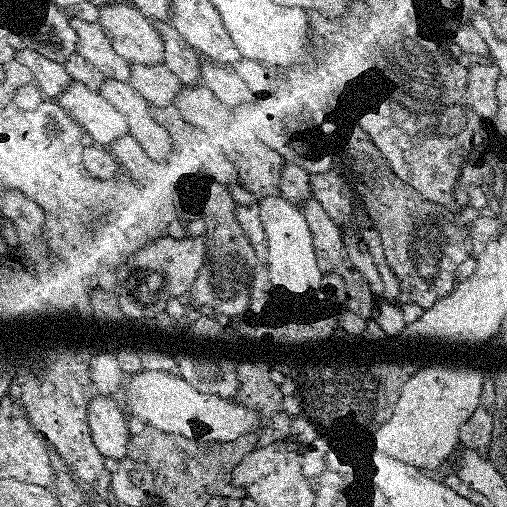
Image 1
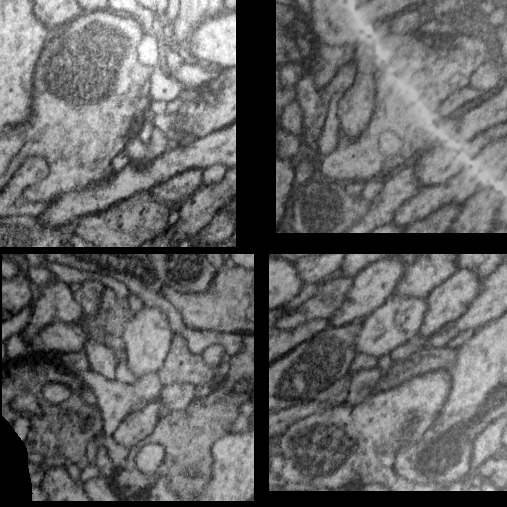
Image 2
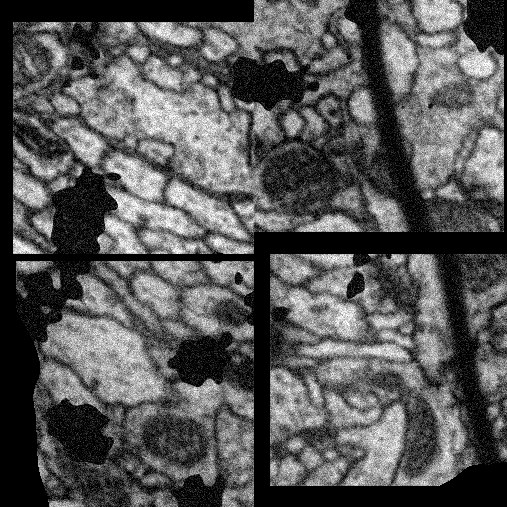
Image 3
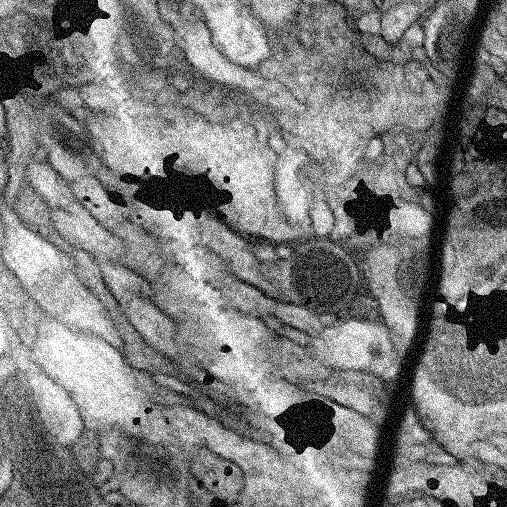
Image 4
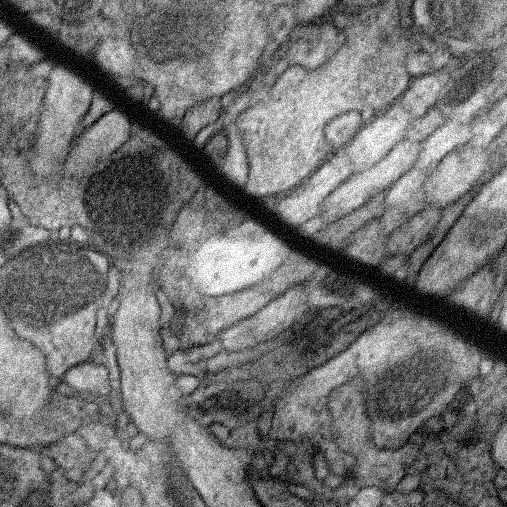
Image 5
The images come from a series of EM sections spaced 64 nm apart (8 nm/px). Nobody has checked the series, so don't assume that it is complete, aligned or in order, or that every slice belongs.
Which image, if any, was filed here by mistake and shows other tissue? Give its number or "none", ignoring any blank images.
none

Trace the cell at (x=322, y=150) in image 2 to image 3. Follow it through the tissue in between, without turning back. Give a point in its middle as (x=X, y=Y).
(x=292, y=124)

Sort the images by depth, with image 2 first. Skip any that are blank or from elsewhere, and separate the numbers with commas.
2, 4, 3, 5, 1

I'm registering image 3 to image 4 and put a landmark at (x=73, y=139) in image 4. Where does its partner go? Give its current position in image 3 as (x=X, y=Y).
(x=52, y=147)

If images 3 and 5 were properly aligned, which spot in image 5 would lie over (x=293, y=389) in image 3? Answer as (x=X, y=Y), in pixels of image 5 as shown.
(x=289, y=400)

